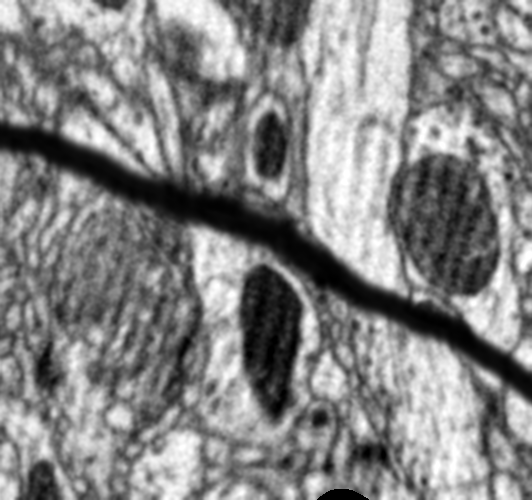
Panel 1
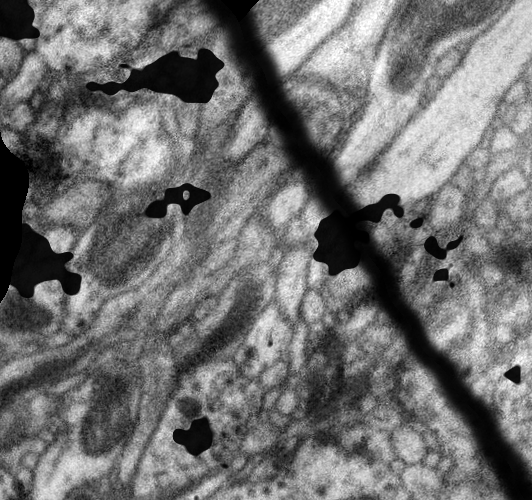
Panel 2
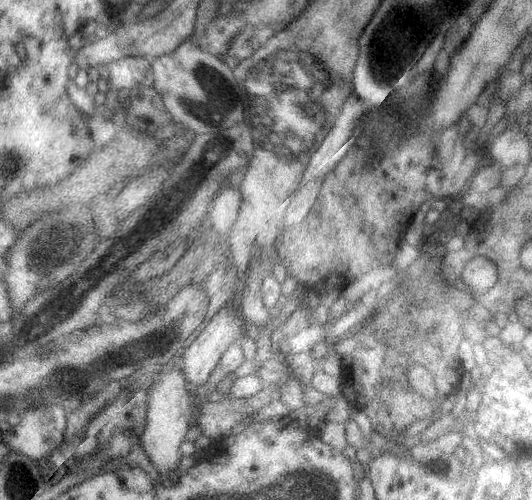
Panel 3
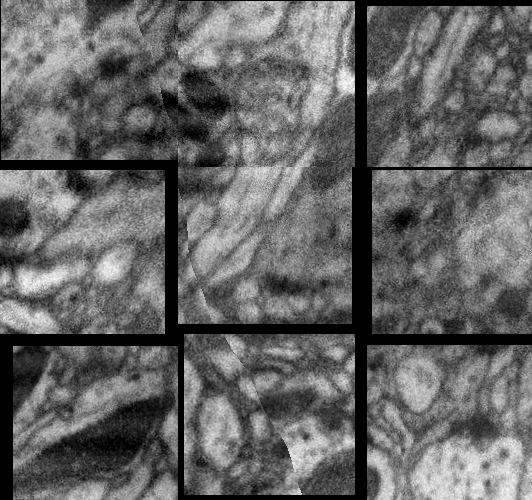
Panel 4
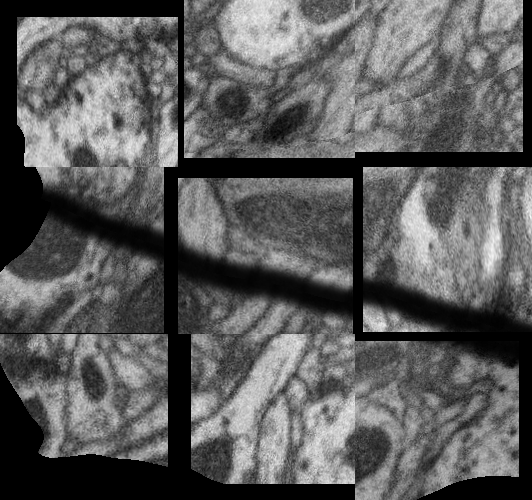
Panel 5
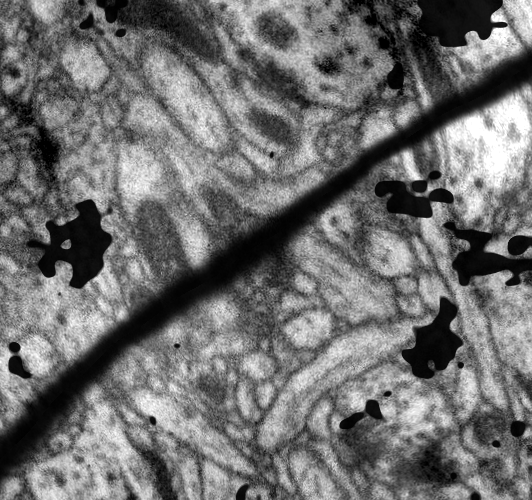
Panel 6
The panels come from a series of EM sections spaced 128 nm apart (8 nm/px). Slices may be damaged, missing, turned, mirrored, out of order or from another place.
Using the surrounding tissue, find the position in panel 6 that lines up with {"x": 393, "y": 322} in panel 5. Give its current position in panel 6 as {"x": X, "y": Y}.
{"x": 232, "y": 361}

